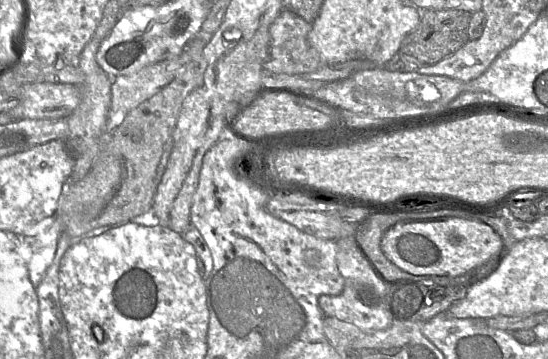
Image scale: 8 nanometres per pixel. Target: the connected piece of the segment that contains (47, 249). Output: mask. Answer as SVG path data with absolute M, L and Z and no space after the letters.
M57 216L47 217L20 237L21 256L27 264L31 282L37 286L55 258L62 225Z

